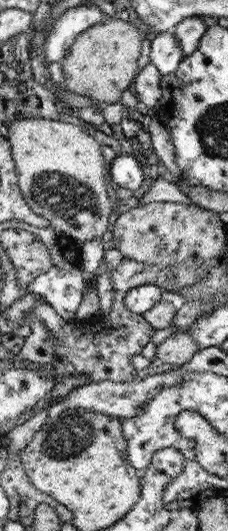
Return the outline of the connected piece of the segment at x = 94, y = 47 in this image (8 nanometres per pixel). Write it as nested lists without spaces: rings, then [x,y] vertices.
[[[108,18],[103,23],[97,23],[76,38],[65,62],[62,63],[65,88],[80,96],[87,96],[100,105],[116,104],[121,99],[122,92],[132,84],[132,79],[136,78],[137,62],[144,43],[146,41],[142,40],[140,28],[136,28],[128,21]]]

